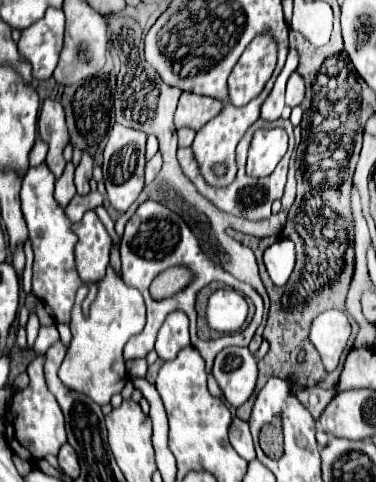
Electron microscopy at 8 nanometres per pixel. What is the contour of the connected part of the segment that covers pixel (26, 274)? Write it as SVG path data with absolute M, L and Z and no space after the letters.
M30 239L26 241L26 244L24 245L24 253L26 257L26 264L25 268L22 274L22 290L26 292L26 294L31 293L32 288L32 275L33 275L33 261L34 261L34 253L32 250L32 244L30 242Z

